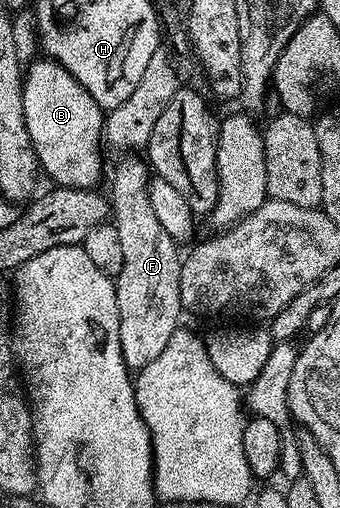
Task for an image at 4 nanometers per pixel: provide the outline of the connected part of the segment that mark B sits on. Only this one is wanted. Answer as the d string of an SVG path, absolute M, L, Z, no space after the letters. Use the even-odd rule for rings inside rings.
M51 58L41 59L25 69L22 82L24 122L41 171L64 188L94 188L102 176L104 110L64 66Z

